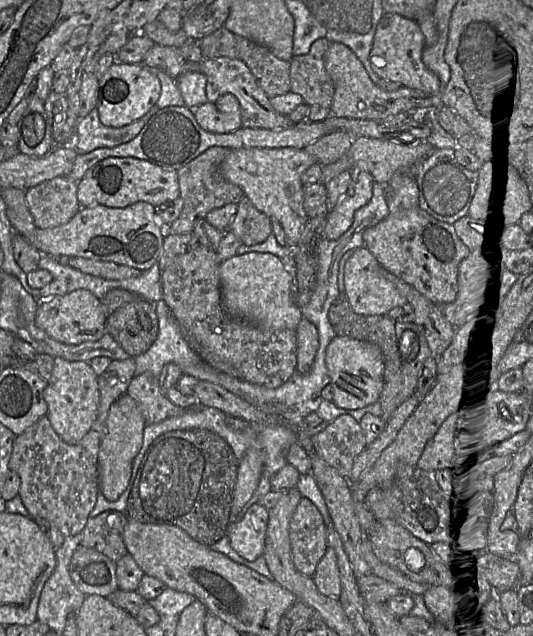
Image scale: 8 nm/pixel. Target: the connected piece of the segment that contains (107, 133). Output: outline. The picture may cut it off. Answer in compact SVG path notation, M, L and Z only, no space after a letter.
M155 105L137 121L124 127L113 128L101 123L98 111L94 108L76 125L72 147L79 154L87 154L98 148L112 148L127 143L141 132L150 118L159 110Z

